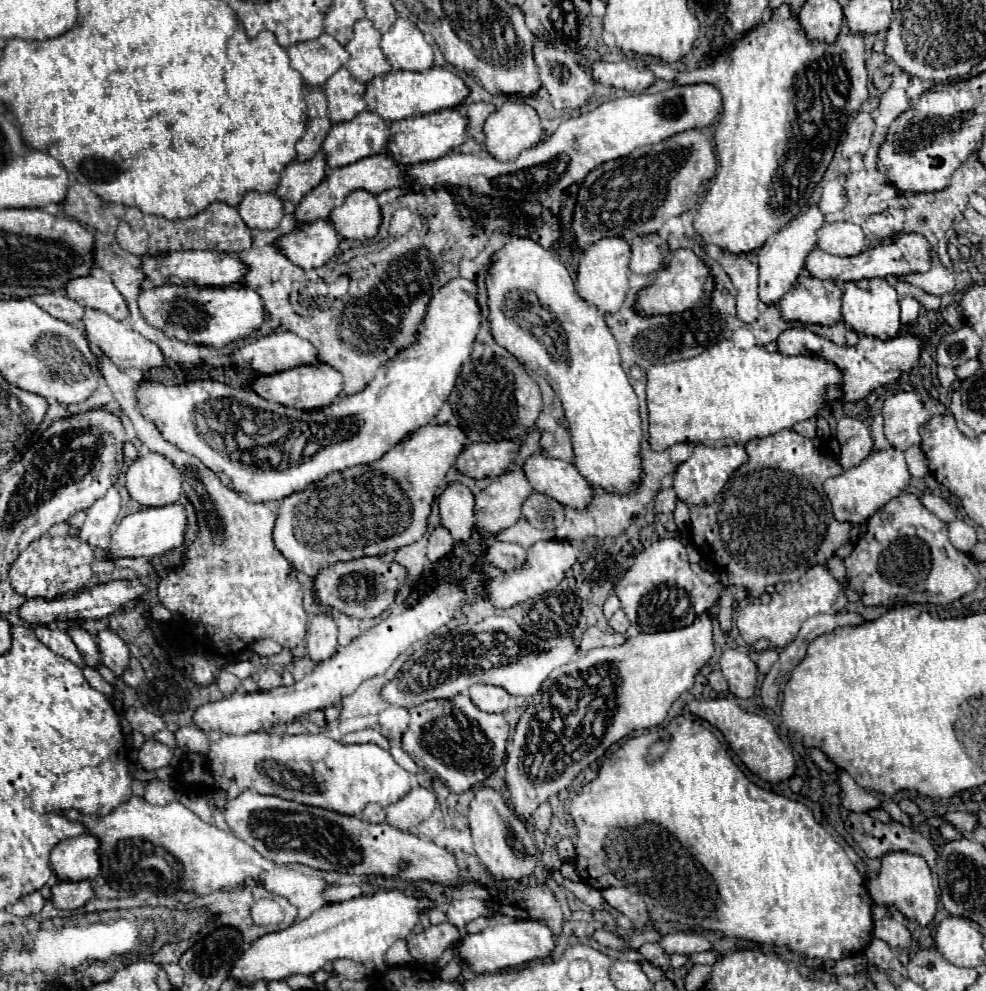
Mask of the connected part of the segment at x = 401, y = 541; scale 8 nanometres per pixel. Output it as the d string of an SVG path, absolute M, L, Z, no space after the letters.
M428 424L418 428L412 436L406 436L374 464L360 464L342 472L328 474L322 480L322 492L318 488L306 488L284 498L280 502L272 534L276 548L286 556L286 560L290 560L290 566L294 570L314 578L322 568L330 564L362 556L382 556L420 540L428 530L428 516L432 512L432 504L440 486L444 486L444 476L456 464L456 458L462 452L464 444L466 436L458 426Z

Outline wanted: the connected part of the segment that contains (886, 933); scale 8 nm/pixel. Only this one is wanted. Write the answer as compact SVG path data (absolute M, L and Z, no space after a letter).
M894 918L876 920L874 922L874 936L884 940L894 950L904 950L904 948L910 948L910 944L912 944L910 930L904 924L896 922Z

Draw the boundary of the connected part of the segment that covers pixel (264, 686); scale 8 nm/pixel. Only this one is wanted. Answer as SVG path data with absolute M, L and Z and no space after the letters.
M262 670L260 672L260 680L258 680L258 686L260 686L260 690L270 690L270 688L276 688L276 686L280 686L282 684L282 680L280 680L282 676L280 676L280 672L276 672L276 670Z

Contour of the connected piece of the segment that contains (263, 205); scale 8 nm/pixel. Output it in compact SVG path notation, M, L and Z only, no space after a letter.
M248 192L238 212L250 229L274 230L284 216L284 202L274 192Z

